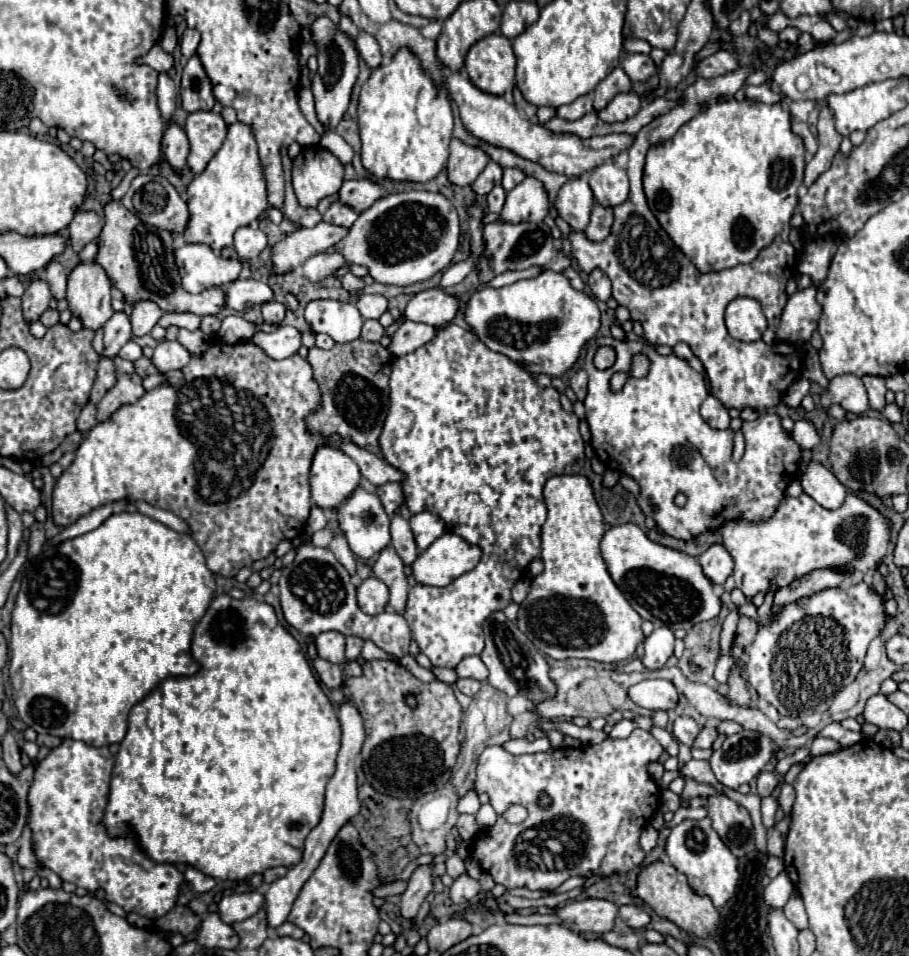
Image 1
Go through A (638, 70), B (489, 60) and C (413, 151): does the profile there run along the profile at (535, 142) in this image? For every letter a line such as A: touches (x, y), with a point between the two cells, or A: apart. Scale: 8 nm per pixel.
A: apart
B: touches (480, 89)
C: touches (447, 95)

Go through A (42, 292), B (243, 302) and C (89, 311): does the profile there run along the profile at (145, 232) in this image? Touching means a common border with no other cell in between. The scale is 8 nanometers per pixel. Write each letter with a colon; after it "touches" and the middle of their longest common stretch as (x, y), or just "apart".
A: apart
B: touches (225, 298)
C: touches (106, 273)

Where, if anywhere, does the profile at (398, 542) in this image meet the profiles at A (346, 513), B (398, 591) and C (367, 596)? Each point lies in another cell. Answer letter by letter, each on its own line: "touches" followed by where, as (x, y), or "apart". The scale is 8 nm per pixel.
A: touches (389, 530)
B: touches (397, 554)
C: apart

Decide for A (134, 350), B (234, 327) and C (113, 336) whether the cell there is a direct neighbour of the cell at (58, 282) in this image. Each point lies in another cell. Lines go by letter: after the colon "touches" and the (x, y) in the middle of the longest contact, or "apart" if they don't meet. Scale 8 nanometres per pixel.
A: apart
B: apart
C: apart

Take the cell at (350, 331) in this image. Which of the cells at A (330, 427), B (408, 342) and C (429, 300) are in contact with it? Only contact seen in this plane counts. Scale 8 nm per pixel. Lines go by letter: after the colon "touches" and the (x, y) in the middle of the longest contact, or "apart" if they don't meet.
A: touches (347, 342)
B: apart
C: apart

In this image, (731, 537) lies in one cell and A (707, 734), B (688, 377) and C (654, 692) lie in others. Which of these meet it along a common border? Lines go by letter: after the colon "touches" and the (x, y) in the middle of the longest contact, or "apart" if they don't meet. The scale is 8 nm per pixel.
A: apart
B: touches (754, 522)
C: apart

